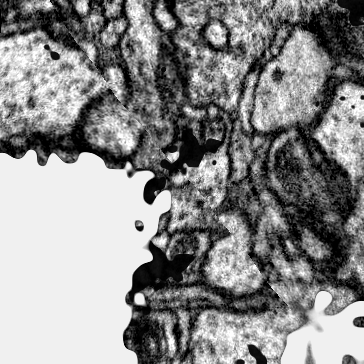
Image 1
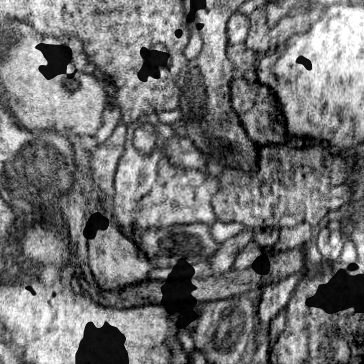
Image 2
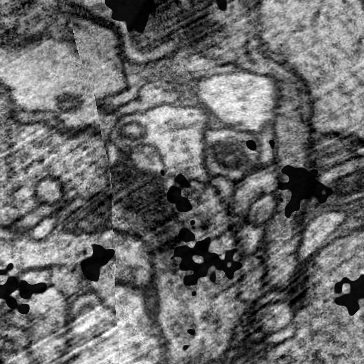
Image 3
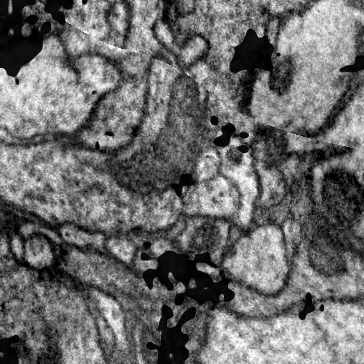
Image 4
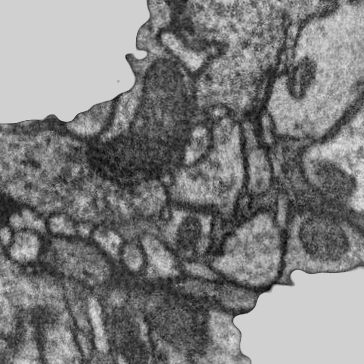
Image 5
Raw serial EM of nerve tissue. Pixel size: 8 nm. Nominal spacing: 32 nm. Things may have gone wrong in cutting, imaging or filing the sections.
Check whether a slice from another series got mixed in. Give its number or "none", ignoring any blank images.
none

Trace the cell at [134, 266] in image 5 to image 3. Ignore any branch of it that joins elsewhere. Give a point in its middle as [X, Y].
[262, 211]

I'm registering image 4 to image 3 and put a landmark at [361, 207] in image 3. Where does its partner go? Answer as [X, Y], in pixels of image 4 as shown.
[123, 349]

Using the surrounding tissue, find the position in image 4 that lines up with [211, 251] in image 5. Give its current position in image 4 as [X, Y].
[227, 250]

